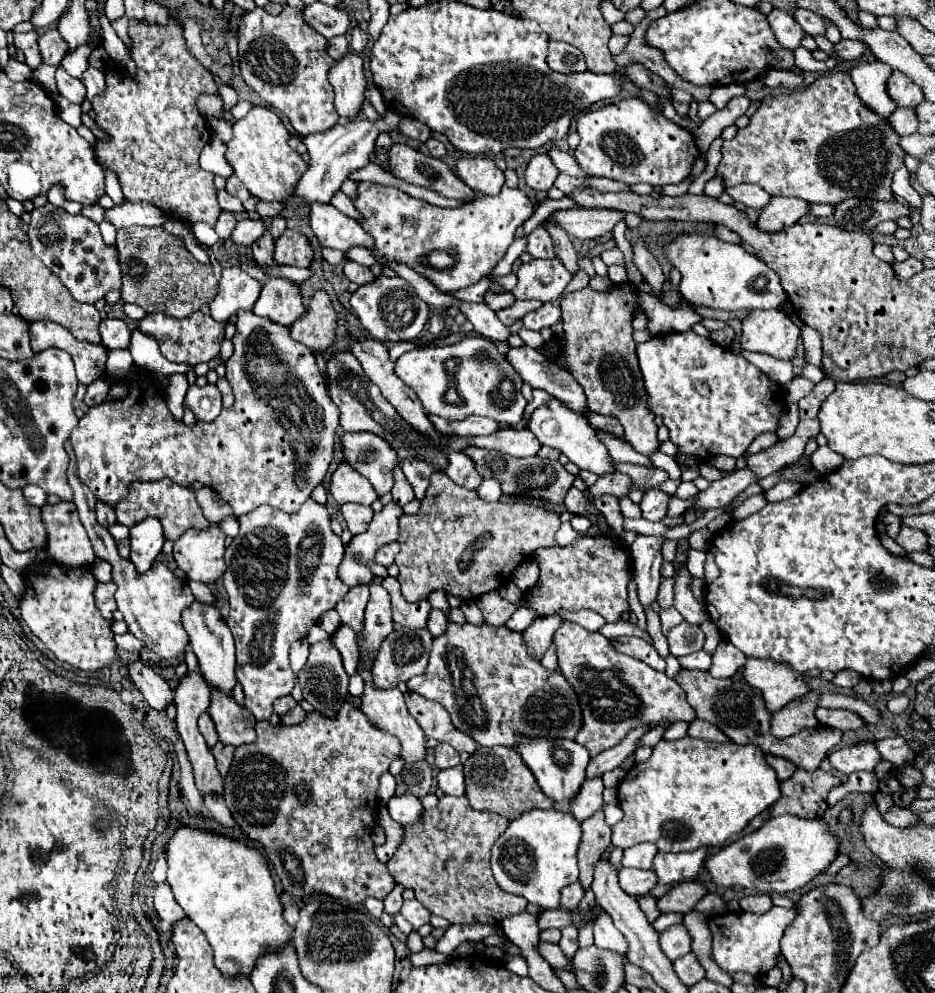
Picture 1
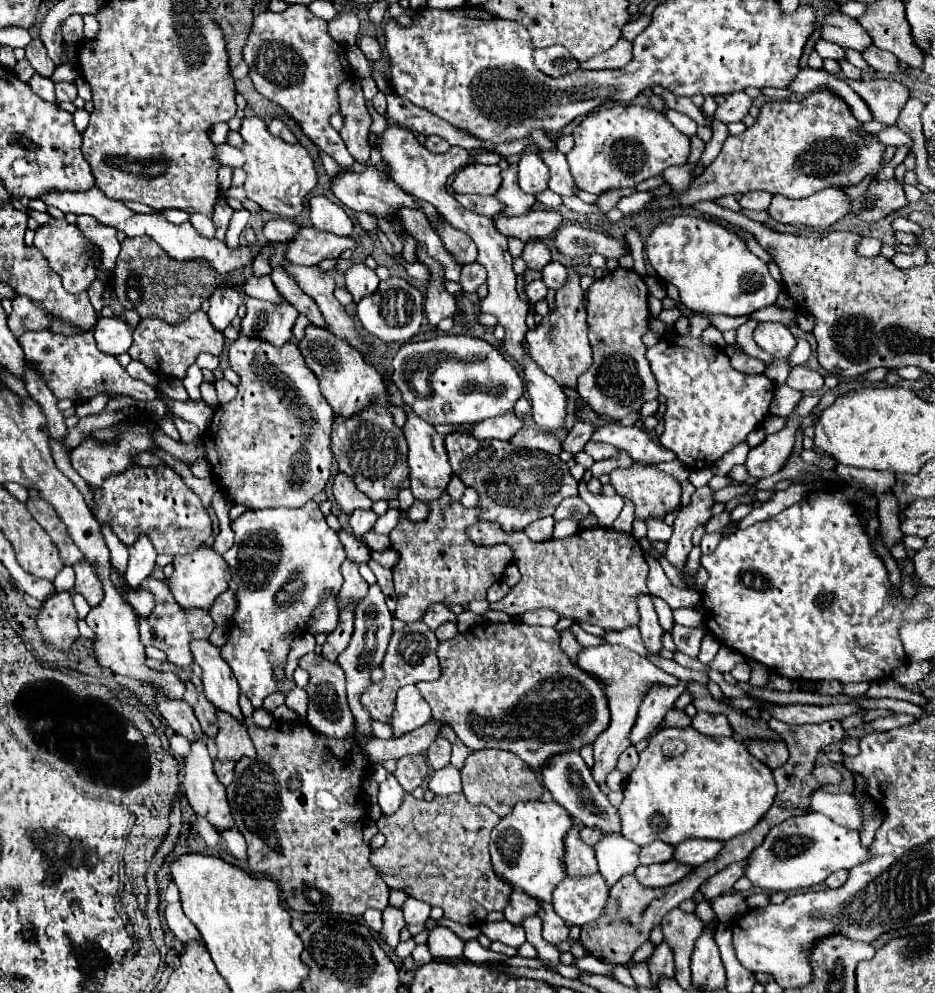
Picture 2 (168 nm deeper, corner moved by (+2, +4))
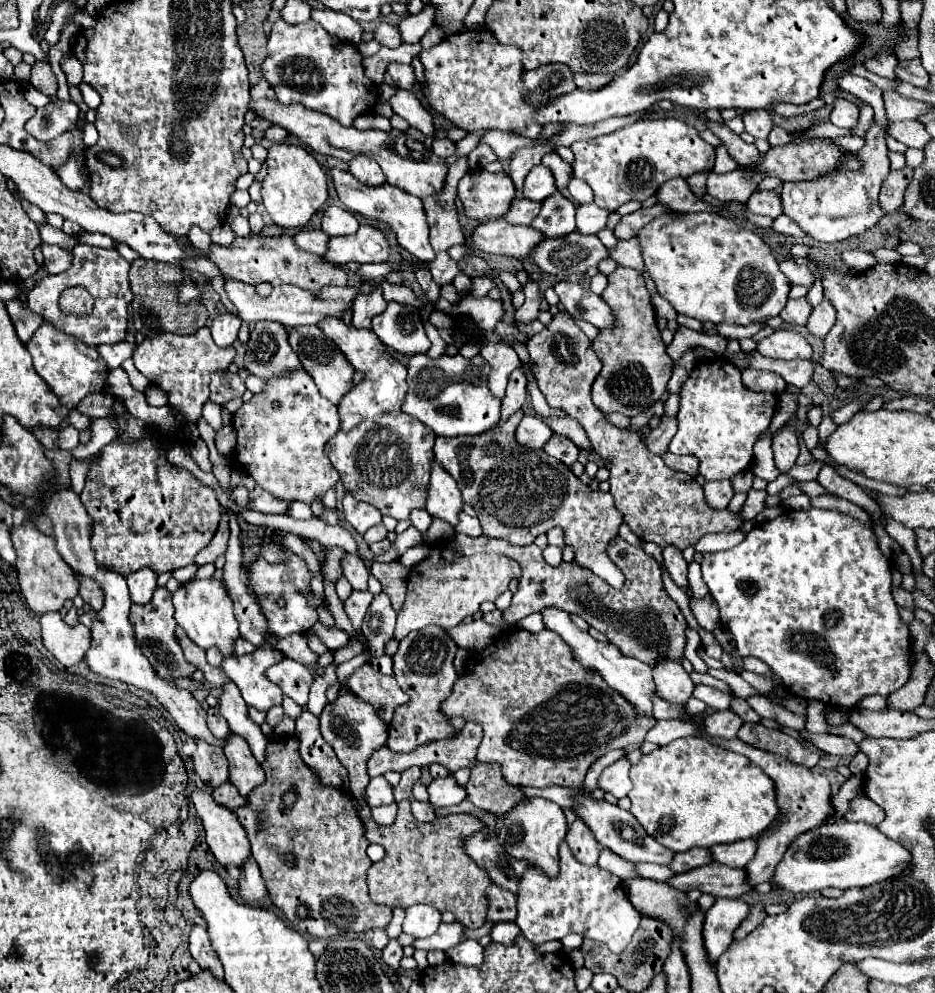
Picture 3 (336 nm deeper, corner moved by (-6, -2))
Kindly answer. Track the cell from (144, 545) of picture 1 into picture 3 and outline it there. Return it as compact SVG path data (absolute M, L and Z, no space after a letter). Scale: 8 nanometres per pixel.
M142 569L136 573L130 573L126 577L128 589L130 589L130 599L136 605L146 605L152 599L152 593L156 589L156 573L150 573L150 569Z

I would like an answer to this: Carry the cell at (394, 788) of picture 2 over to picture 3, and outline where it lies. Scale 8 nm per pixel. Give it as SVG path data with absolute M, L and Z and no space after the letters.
M374 777L374 779L370 779L364 795L366 795L366 803L368 803L370 807L388 805L388 803L394 801L394 797L392 797L392 785L390 785L384 777Z

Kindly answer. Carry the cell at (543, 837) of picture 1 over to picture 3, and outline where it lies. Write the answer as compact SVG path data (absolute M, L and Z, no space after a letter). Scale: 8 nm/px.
M530 797L510 809L504 817L500 817L498 841L502 847L516 859L526 859L528 865L542 865L546 873L558 873L558 845L566 837L566 817L564 811L558 809L548 799Z

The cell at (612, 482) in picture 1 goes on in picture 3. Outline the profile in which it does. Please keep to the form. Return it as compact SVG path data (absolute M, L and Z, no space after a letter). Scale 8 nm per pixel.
M662 417L660 425L650 433L646 441L646 447L652 451L652 453L658 453L658 455L664 455L668 451L668 443L672 441L674 433L676 433L676 417Z

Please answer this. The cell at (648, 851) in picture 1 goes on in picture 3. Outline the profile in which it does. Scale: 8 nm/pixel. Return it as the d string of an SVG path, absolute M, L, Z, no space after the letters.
M690 849L686 853L676 853L674 861L670 863L670 869L676 873L684 873L702 865L712 863L712 853L710 849Z

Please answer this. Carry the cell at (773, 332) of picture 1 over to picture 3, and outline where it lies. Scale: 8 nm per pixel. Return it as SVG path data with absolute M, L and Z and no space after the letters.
M778 329L772 335L758 341L756 351L770 359L810 359L812 347L810 343L796 331Z

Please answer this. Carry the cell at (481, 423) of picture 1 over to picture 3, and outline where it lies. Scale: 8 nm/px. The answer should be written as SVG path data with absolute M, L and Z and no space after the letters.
M524 415L524 419L520 421L520 425L516 429L518 443L522 443L530 449L542 449L552 435L554 435L552 429L548 425L544 425L544 421L536 415Z

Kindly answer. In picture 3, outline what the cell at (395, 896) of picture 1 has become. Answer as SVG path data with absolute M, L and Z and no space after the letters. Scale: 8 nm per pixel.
M390 939L388 947L382 951L382 961L392 967L392 969L398 969L400 967L400 959L402 959L402 947L396 939Z

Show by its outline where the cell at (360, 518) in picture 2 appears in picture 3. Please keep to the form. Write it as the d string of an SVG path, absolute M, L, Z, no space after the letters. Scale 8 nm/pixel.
M380 523L380 525L376 525L374 529L368 529L368 531L364 533L364 541L366 541L368 545L372 545L372 543L376 543L376 541L386 539L386 535L388 535L388 531L386 531L386 527Z

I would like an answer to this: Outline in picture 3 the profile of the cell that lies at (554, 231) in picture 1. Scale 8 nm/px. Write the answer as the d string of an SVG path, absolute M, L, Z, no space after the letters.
M558 313L550 325L530 337L526 347L534 363L532 375L538 381L546 403L552 409L562 409L566 415L576 419L584 427L592 449L600 455L600 459L610 463L608 483L614 505L624 515L626 525L642 541L652 541L660 549L672 545L678 551L684 551L708 533L732 533L742 529L744 519L740 513L708 507L704 491L694 477L670 469L660 455L646 449L638 433L620 429L606 421L604 413L590 399L590 389L602 369L602 363L592 349L592 341L576 327L568 313Z

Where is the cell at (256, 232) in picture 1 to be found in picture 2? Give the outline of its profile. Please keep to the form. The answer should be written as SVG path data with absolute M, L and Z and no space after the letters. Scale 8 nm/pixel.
M272 219L268 223L262 225L262 233L268 241L286 241L290 239L290 235L298 229L296 221L288 221L288 219Z

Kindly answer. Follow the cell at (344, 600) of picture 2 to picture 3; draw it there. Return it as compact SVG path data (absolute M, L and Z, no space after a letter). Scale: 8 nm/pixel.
M346 553L344 557L342 557L342 571L344 571L344 577L350 581L350 585L352 585L352 589L360 589L360 591L366 591L366 587L368 587L368 569L366 569L366 565L364 565L364 561L360 559L360 557L356 557L356 555L350 555L350 553Z

